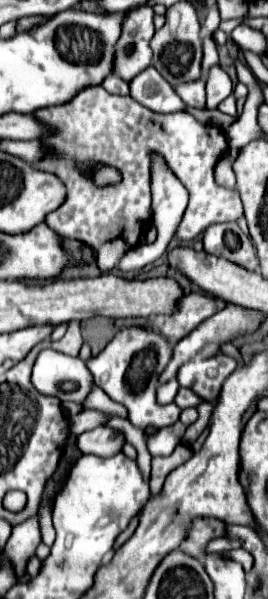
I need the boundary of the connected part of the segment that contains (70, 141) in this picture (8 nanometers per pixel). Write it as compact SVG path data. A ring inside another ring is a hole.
M86 86L70 102L36 110L34 116L44 126L48 126L48 136L42 138L44 156L34 164L34 168L56 174L66 186L66 200L60 204L60 208L50 212L44 222L60 236L76 238L86 246L90 246L96 252L96 264L102 272L110 272L120 262L120 258L138 244L138 242L126 242L122 238L124 232L132 232L134 236L138 236L142 228L150 222L150 206L152 206L150 180L152 180L154 156L162 156L166 160L168 168L178 176L178 180L184 184L184 188L190 194L186 212L174 232L174 242L190 244L196 238L200 238L208 226L218 222L236 222L238 218L242 218L242 202L238 192L234 188L220 186L214 178L214 166L220 160L220 156L228 150L224 131L218 126L200 124L188 112L174 112L174 114L150 112L148 108L136 104L130 96L112 96L102 86ZM96 164L116 168L120 172L120 182L98 186L92 176Z

